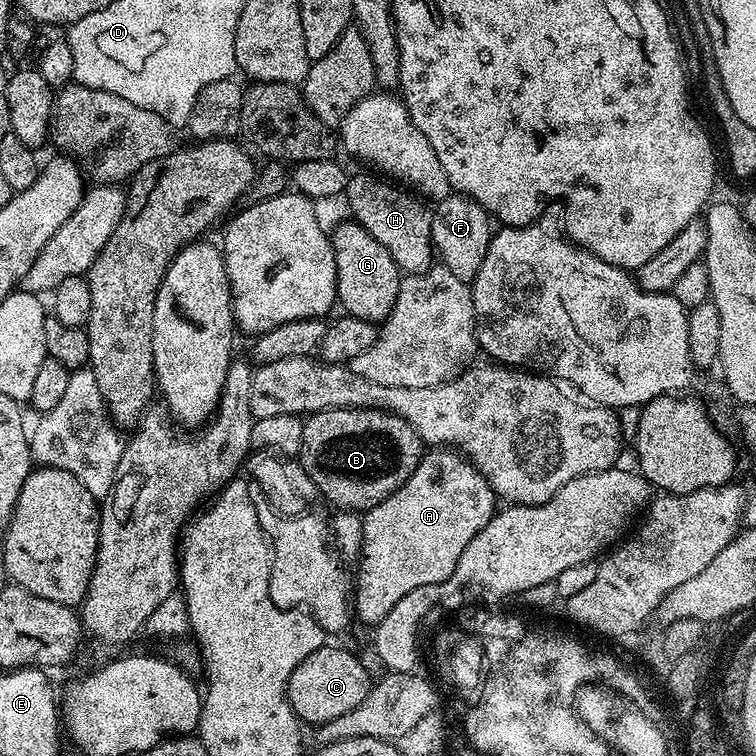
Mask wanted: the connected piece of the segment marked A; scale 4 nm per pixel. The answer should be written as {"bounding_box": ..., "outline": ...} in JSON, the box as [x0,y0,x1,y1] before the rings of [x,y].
{"bounding_box":[354,450,498,626],"outline":[[[455,450],[425,451],[421,455],[414,474],[410,474],[410,478],[406,478],[406,482],[402,482],[402,486],[398,486],[398,490],[394,490],[394,494],[390,494],[390,498],[378,502],[378,506],[363,513],[364,525],[362,526],[362,542],[360,543],[358,560],[360,569],[357,570],[356,576],[354,572],[354,612],[358,620],[364,624],[369,624],[369,626],[380,624],[382,618],[386,618],[386,614],[390,614],[390,610],[394,610],[394,606],[398,606],[398,602],[402,602],[402,598],[406,598],[406,594],[410,594],[410,590],[418,590],[418,586],[443,584],[444,581],[450,579],[458,566],[458,558],[462,558],[462,550],[466,550],[466,546],[470,546],[470,538],[474,538],[474,534],[478,534],[482,530],[482,526],[486,526],[486,522],[490,522],[490,518],[497,511],[497,508],[498,497],[496,493],[488,485],[487,478],[472,465],[472,461],[464,459]]]}

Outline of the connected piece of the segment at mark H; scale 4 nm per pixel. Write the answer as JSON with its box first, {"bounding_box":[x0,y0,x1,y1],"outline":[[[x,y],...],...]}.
{"bounding_box":[344,172,434,273],"outline":[[[372,172],[365,173],[351,175],[344,191],[344,199],[348,202],[353,220],[386,246],[403,273],[422,272],[431,267],[434,258],[431,207],[385,177]]]}

